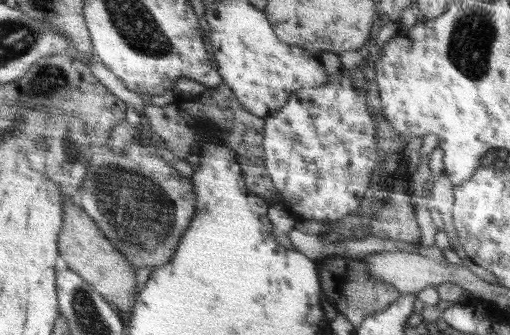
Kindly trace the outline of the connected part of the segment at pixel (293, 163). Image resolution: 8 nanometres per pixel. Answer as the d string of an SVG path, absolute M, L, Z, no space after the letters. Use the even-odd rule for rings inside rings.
M346 72L330 76L325 85L298 89L281 109L265 118L265 166L269 177L277 187L280 202L295 222L317 220L319 222L344 221L357 211L364 192L371 186L372 170L379 162L377 132L374 132L372 116L366 108L364 94L352 88Z

